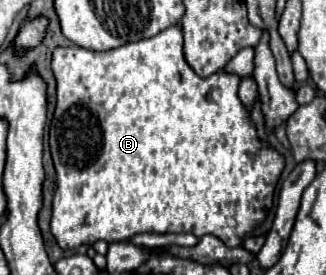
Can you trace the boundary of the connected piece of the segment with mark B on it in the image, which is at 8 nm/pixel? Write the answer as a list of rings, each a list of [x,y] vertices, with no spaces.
[[[172,25],[164,29],[162,33],[140,39],[134,43],[126,43],[122,47],[110,49],[110,51],[88,51],[84,47],[72,45],[72,47],[56,47],[52,57],[52,71],[56,75],[58,83],[58,105],[52,117],[50,125],[50,151],[56,167],[56,179],[58,187],[52,199],[52,235],[56,237],[58,245],[62,249],[76,249],[84,243],[94,243],[98,239],[106,243],[124,241],[128,237],[134,237],[138,233],[194,233],[196,237],[202,235],[216,235],[220,237],[228,247],[238,247],[244,237],[254,231],[268,215],[274,199],[274,189],[280,179],[280,173],[284,169],[284,155],[280,155],[274,147],[260,141],[256,133],[256,125],[250,119],[248,107],[238,99],[238,85],[242,81],[240,75],[218,71],[210,77],[198,77],[194,69],[186,63],[184,51],[182,51],[182,27]]]

